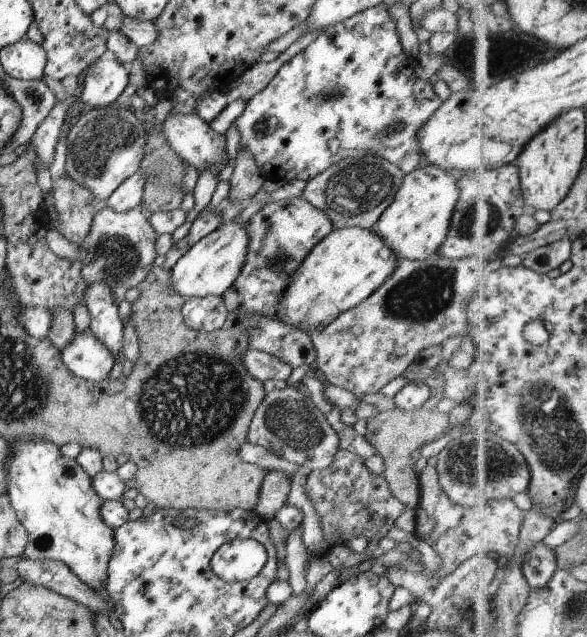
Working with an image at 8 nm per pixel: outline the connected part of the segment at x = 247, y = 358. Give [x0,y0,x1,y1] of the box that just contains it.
[241,348,292,383]

